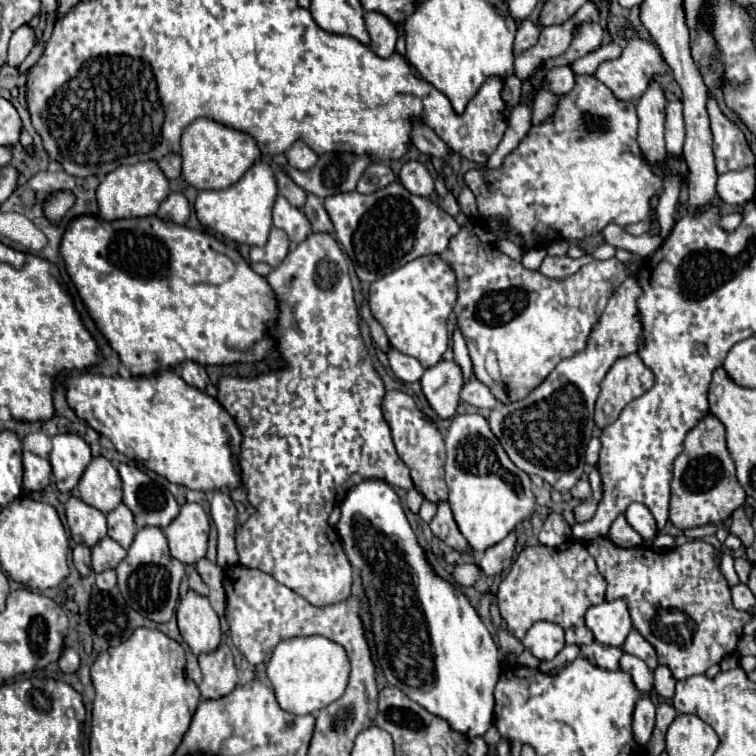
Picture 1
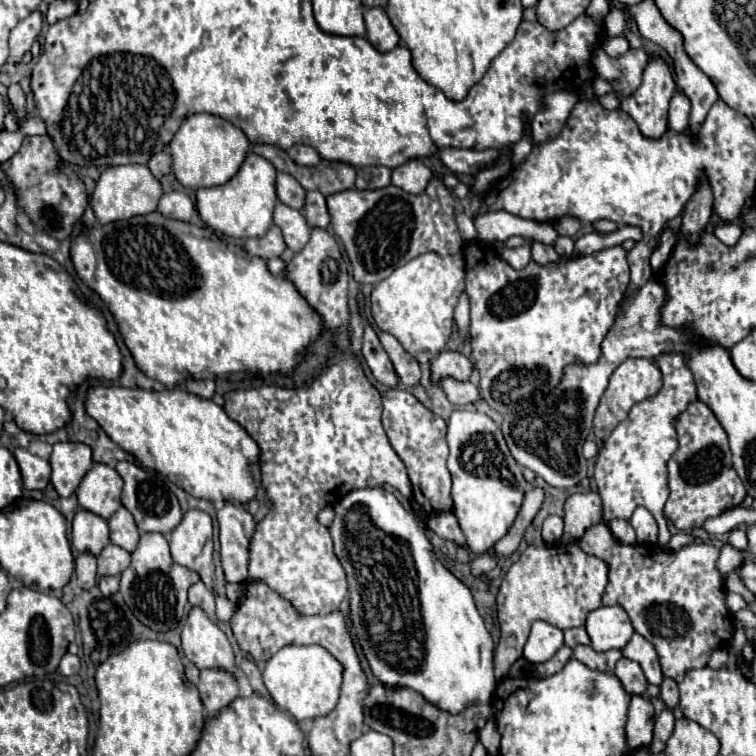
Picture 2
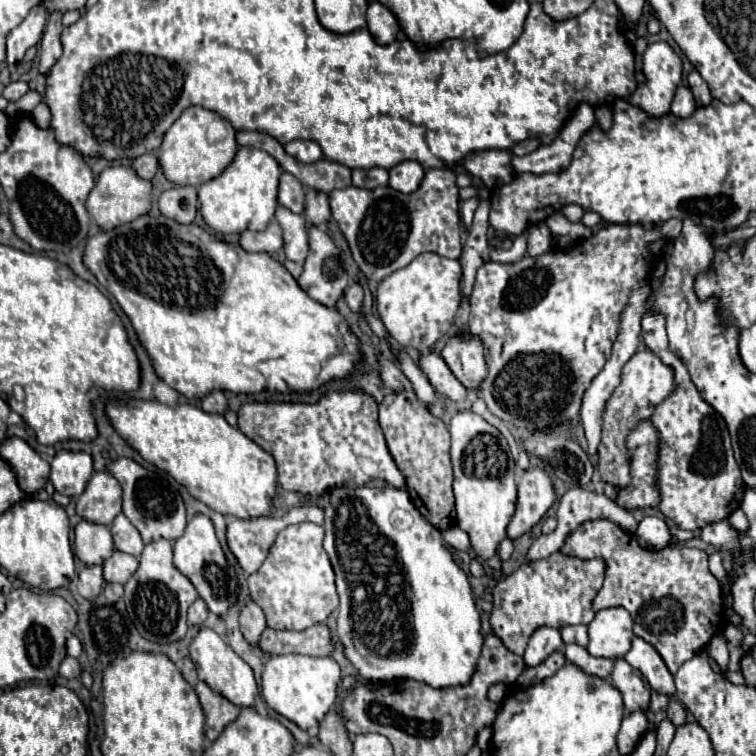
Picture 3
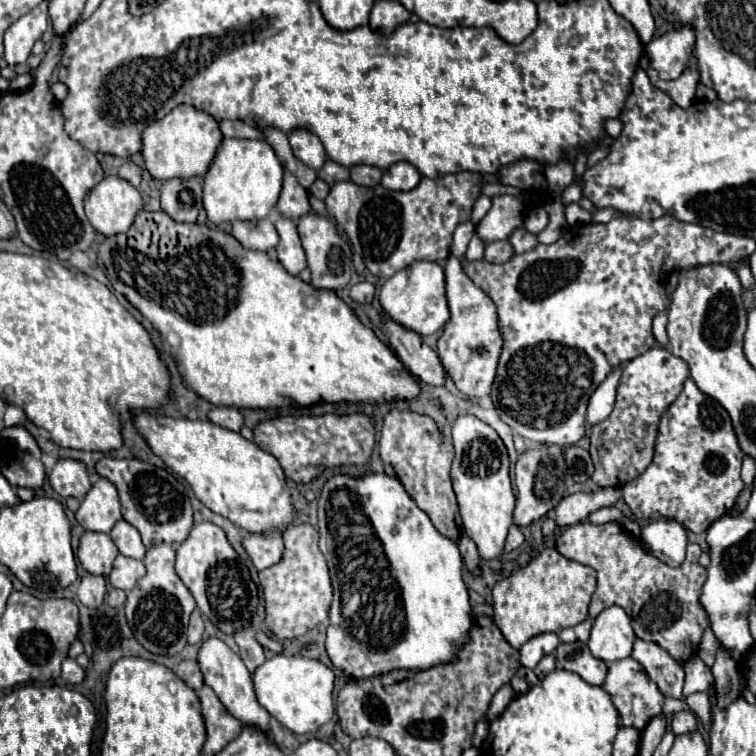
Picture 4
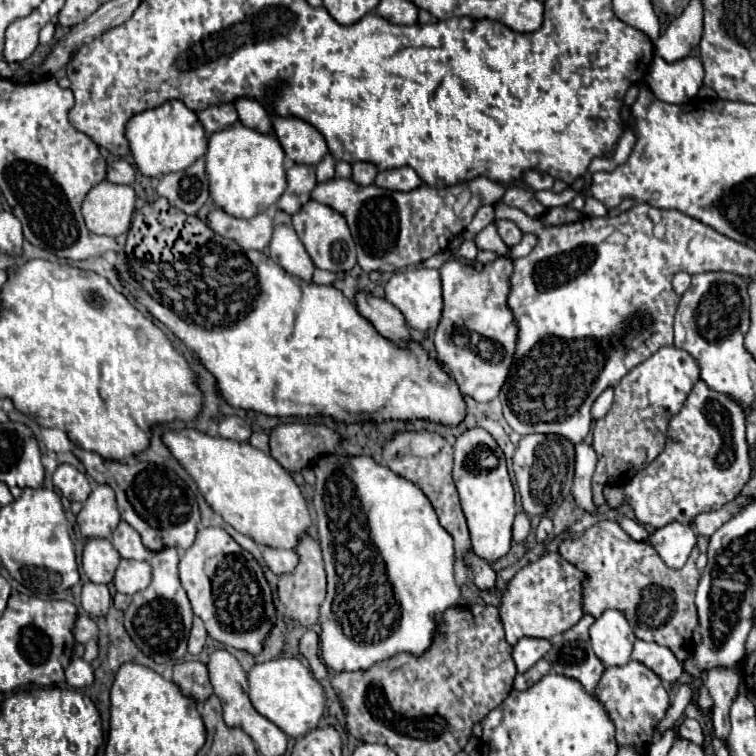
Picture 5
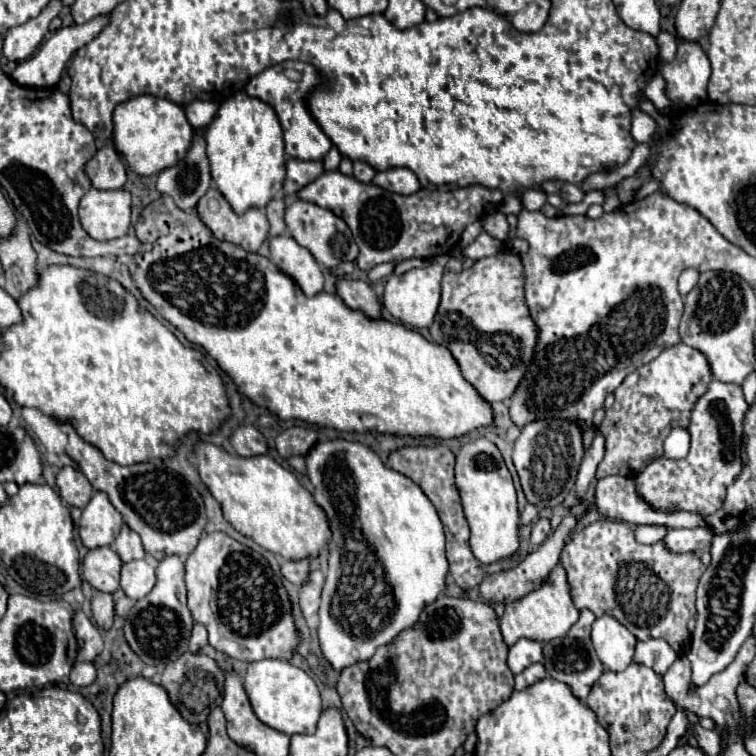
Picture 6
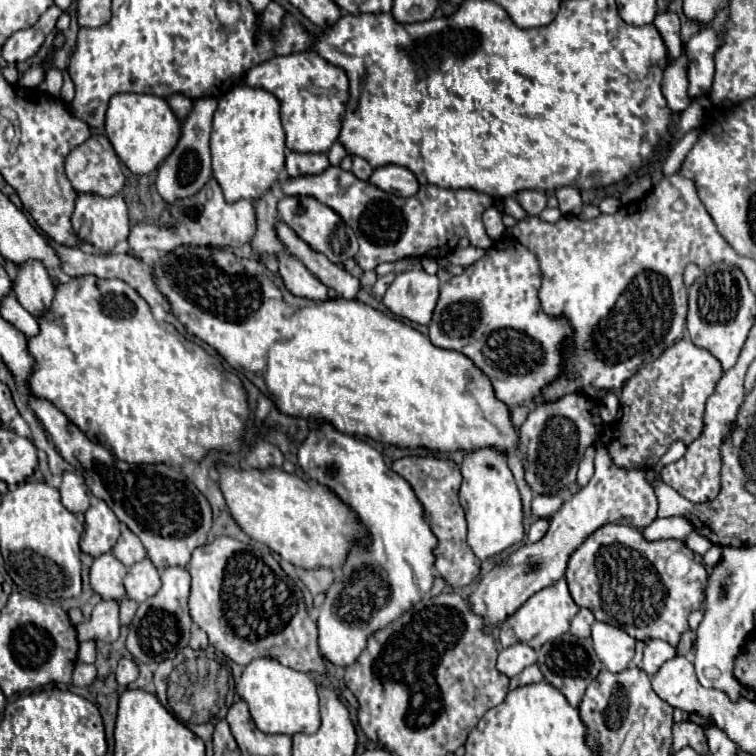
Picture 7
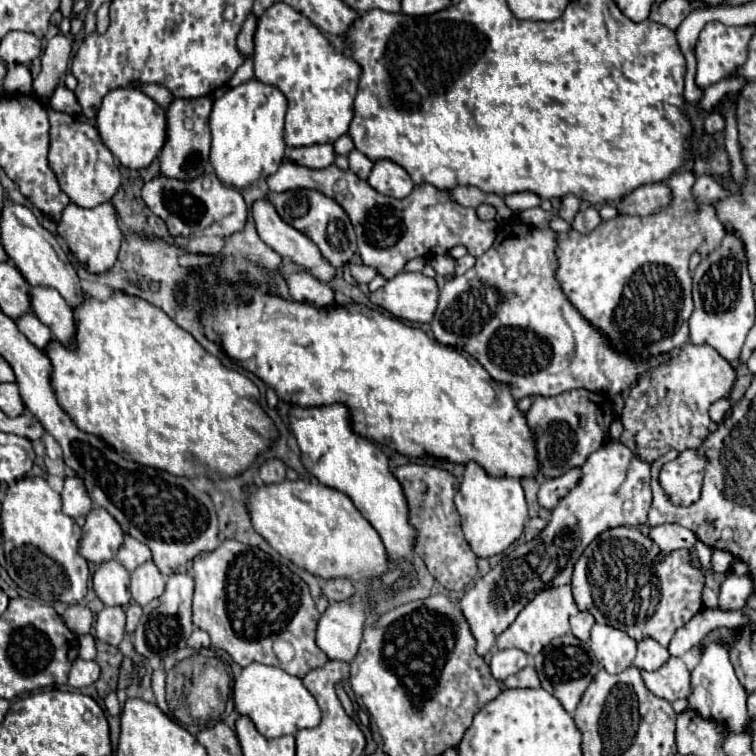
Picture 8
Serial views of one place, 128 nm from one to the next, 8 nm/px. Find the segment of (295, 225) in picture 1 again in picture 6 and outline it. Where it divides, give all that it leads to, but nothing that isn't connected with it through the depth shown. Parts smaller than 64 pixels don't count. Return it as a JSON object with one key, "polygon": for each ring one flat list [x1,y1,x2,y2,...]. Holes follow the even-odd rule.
{"polygon":[[274,236,270,238,270,260,294,282,306,296,314,296,324,288,324,276,310,252,302,248,292,236]]}

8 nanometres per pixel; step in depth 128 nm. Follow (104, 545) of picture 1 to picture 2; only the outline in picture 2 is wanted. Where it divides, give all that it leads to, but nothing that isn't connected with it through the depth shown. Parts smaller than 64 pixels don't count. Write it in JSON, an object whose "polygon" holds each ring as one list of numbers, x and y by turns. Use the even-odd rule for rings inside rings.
{"polygon":[[108,544,98,556,98,576,120,576,130,566,130,552,116,544]]}

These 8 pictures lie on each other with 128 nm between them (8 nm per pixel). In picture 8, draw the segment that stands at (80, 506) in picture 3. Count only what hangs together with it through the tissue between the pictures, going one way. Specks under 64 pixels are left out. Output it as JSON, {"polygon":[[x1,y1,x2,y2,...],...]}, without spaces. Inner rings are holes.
{"polygon":[[92,508,86,516,86,524,82,526,80,554,94,564,112,560,122,544,122,538,124,532,120,524,104,508]]}

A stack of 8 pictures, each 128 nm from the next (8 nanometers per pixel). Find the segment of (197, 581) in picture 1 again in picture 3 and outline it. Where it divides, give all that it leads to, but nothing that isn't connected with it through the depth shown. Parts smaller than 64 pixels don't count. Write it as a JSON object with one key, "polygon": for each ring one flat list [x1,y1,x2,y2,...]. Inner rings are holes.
{"polygon":[[196,598,194,604,188,608,188,624,192,626,200,626,208,616,208,608,206,602,202,598]]}

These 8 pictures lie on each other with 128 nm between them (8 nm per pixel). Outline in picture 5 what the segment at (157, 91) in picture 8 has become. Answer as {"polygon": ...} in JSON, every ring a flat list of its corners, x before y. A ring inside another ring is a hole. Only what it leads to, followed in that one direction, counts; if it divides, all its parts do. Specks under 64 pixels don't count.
{"polygon":[[222,104,222,106,212,106,204,112,198,114,202,126,206,128,206,134,214,134,218,130,224,130,232,124,238,122,238,114,236,114,236,108,234,104]]}

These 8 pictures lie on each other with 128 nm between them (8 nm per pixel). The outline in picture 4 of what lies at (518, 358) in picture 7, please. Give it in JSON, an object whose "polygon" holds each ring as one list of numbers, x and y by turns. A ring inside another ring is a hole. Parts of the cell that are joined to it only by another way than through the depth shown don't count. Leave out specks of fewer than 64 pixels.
{"polygon":[[450,256,444,270,450,320,444,326,444,334,438,338,438,356,448,376,454,380,462,394,466,394,468,398,488,396,496,376,496,364,502,352,502,336,498,328,496,306,486,296,486,292,474,286,474,282,464,274,458,258]]}

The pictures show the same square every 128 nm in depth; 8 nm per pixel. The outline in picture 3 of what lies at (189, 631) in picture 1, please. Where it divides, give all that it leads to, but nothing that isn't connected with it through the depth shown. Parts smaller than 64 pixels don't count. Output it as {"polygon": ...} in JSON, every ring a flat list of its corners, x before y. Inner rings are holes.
{"polygon":[[200,628,194,634,188,652,190,652,192,662,196,664,200,680,204,680,210,688,214,688,216,692,220,692,222,696,226,696,236,706,242,706,242,708,254,706,254,696,258,692,258,686,256,686,252,668,236,652,232,652,232,648,214,630]]}

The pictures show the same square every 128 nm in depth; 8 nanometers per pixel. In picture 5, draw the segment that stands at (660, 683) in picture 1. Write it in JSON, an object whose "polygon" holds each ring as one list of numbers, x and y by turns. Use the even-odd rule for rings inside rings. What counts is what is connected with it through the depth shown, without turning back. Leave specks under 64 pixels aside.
{"polygon":[[684,718,684,720,676,726,676,730,678,730,678,736,682,736,682,738,686,738,686,740,698,744,698,746,704,744,704,734,702,734,702,728,700,728,698,720,694,720,694,718]]}

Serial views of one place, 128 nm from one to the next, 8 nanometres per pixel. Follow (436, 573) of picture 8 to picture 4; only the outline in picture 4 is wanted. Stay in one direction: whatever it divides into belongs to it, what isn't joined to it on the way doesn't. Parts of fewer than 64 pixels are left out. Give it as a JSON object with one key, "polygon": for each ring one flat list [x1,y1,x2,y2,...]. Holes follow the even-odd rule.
{"polygon":[[390,410,384,416,384,426,380,430,380,458,384,464,392,464,398,480,404,484,410,498,420,510,424,510,436,530,450,540,456,540,462,532,458,526,458,504,450,482,450,466,454,458,452,442,444,440,438,424,426,416,412,410]]}

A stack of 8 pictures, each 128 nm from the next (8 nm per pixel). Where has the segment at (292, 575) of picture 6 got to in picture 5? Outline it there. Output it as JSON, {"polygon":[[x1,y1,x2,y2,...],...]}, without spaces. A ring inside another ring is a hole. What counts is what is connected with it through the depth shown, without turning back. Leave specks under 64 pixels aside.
{"polygon":[[262,548,262,558,266,562,266,566,274,572,274,574,286,574,292,572,298,564,298,556,294,550,278,550,278,548]]}

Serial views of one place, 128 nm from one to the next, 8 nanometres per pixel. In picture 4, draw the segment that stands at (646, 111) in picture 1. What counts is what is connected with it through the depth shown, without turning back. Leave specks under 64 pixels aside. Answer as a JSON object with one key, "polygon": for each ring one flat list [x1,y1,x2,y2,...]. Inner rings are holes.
{"polygon":[[682,26,654,38,646,50,650,56,650,66,658,72,660,80,676,80,692,54,694,30,692,26]]}

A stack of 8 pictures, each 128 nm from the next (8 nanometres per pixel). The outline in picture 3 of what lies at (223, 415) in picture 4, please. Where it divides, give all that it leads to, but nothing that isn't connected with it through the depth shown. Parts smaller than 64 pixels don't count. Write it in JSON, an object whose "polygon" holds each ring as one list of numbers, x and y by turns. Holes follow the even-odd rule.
{"polygon":[[212,390,210,394,206,394,204,398,200,398,200,406,204,412,214,412,214,414,224,414,226,412,226,398,220,390]]}

